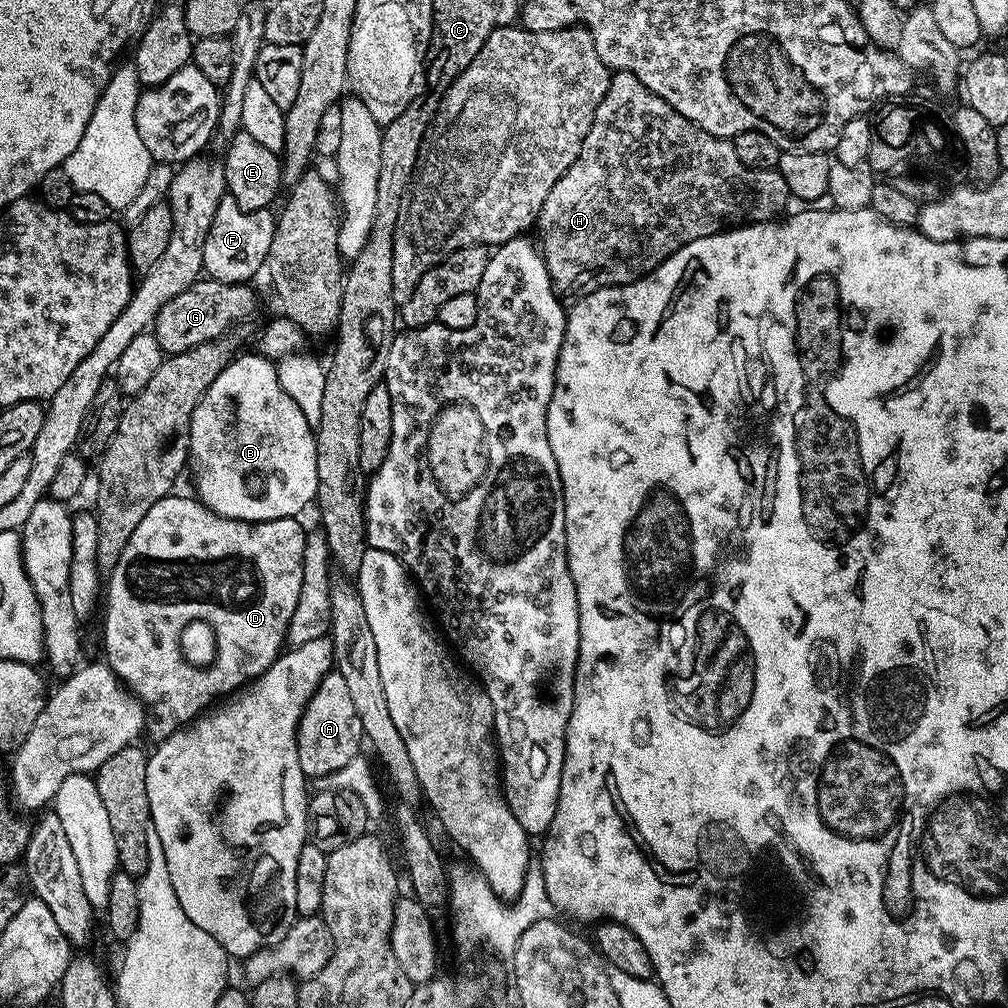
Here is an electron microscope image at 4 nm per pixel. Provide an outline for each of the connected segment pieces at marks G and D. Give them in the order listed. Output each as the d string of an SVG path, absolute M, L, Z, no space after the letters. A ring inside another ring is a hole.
M211 278L197 280L158 310L154 325L158 346L162 346L165 354L175 354L231 333L235 324L250 319L256 312L256 292L252 287L251 283L227 284Z
M169 494L164 496L138 522L134 529L134 534L130 534L130 542L126 542L126 550L122 550L122 558L114 566L106 580L106 603L104 608L104 652L106 662L114 670L116 677L121 680L128 689L129 693L147 712L146 732L153 736L153 741L159 742L165 740L170 734L174 734L184 725L192 723L197 716L205 710L213 707L217 702L231 697L233 694L241 691L245 686L252 683L261 676L261 674L280 657L282 649L286 644L290 618L294 618L294 606L298 606L298 594L302 590L302 558L304 557L304 537L306 528L299 523L299 519L287 516L277 520L231 520L225 516L220 516L216 512L211 512L206 505L201 504L199 499L188 496L176 496ZM195 620L205 620L214 630L216 635L216 656L212 663L206 668L199 668L186 658L180 649L180 635L182 630L190 622Z

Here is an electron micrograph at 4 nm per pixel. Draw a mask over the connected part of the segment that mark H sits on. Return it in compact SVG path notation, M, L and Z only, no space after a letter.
M617 71L609 79L608 89L594 114L594 122L582 142L582 150L578 158L570 166L570 170L566 170L566 174L562 174L562 178L554 182L550 194L546 194L546 202L542 202L534 228L535 231L540 231L539 252L544 256L552 287L557 293L576 292L575 295L581 297L599 288L608 288L612 284L629 284L640 279L648 272L653 272L663 260L673 256L679 248L698 238L706 238L714 235L715 232L725 231L729 226L771 221L777 214L783 213L788 196L788 187L779 170L750 169L744 166L735 154L735 146L731 139L702 130L694 122L678 114L678 110L671 108L662 98L658 98L658 94L642 86L642 82L634 78L634 74Z

